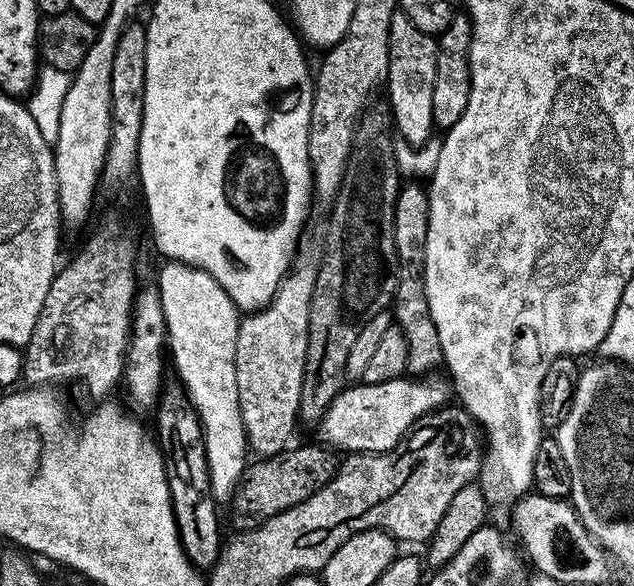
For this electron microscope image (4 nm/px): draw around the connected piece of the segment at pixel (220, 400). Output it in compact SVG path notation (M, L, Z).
M168 261L163 265L165 267L160 271L158 290L162 301L164 324L168 330L166 347L170 352L170 363L171 366L172 363L176 366L175 378L187 393L188 400L200 418L206 445L206 461L210 469L212 495L216 498L217 504L224 505L231 500L236 491L246 460L249 458L247 455L250 455L246 429L242 421L242 409L238 405L238 373L236 372L236 346L242 315L235 301L226 293L226 289L222 289L222 285L218 285L218 281L210 277L210 273L185 263Z

